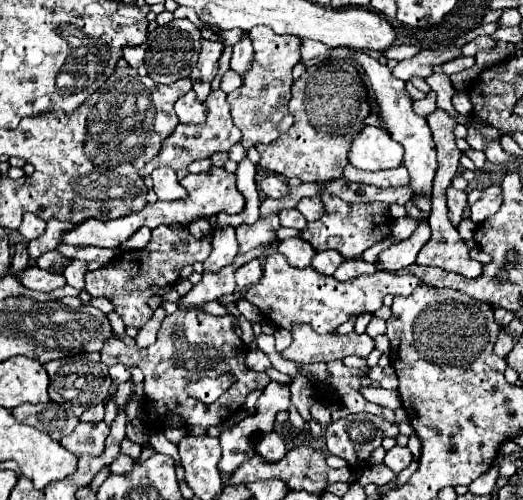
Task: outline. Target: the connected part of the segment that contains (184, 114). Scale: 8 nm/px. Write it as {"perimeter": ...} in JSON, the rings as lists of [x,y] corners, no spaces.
{"perimeter":[[[189,91],[175,103],[175,113],[179,117],[179,123],[203,123],[205,121],[205,109],[195,99],[195,93]]]}

